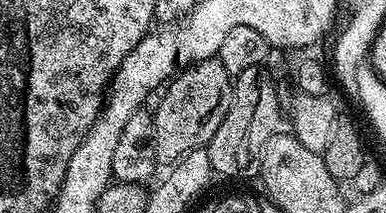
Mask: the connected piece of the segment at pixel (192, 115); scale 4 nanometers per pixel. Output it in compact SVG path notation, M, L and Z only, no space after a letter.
M217 59L196 61L194 65L184 68L162 93L159 106L153 109L155 155L160 162L174 163L189 151L206 147L217 127L221 127L233 99L233 74L225 71Z

